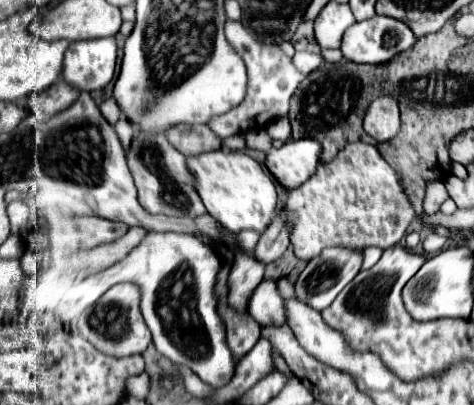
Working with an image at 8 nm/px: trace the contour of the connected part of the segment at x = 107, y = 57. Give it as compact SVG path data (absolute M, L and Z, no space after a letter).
M95 38L71 42L65 52L63 78L77 90L105 88L115 74L117 44L115 38Z

